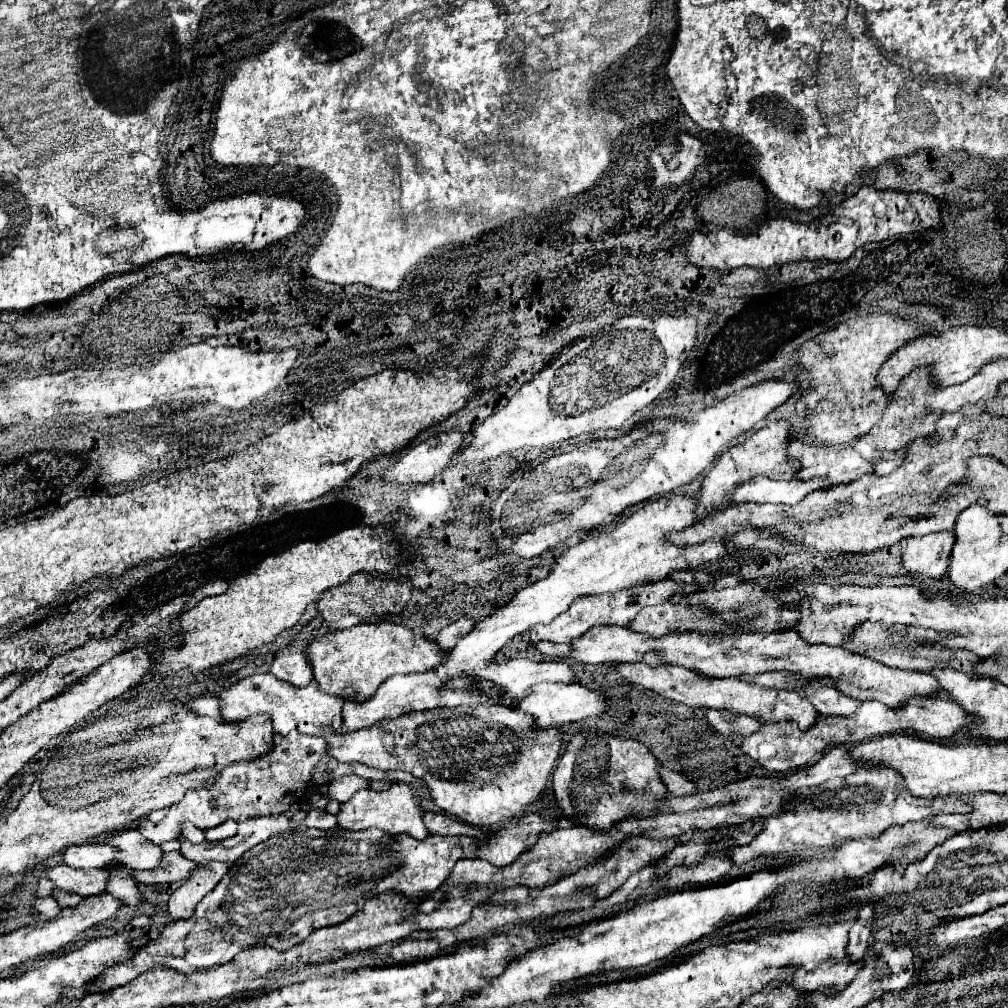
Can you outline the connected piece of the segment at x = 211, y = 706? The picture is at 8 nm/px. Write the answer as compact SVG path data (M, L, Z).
M200 696L200 698L192 700L190 708L196 716L210 716L210 718L216 718L218 722L222 722L222 706L220 706L220 700L214 696Z

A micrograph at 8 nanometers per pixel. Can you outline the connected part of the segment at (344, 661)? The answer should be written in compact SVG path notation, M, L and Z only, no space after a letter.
M392 622L356 624L348 630L326 634L314 640L306 650L320 690L326 694L350 698L354 702L370 700L378 686L392 674L434 670L438 664L446 662L448 654L450 652L442 650L436 642L426 640L424 636L414 634L410 628Z

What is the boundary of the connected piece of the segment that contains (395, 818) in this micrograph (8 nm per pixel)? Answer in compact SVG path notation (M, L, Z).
M402 782L392 784L384 792L360 790L348 802L340 804L340 812L336 814L338 826L346 828L346 830L378 828L384 834L388 834L390 838L398 838L400 834L410 834L410 836L414 836L418 840L428 836L426 826L422 822L422 816L424 816L424 808L422 808L422 804L418 800L418 794L408 784L402 784Z

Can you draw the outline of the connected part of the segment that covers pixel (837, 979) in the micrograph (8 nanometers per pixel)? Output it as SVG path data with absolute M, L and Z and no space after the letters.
M844 958L842 962L826 960L810 972L798 970L798 990L820 990L826 994L842 992L854 980L862 964L866 964L866 960L852 962Z

